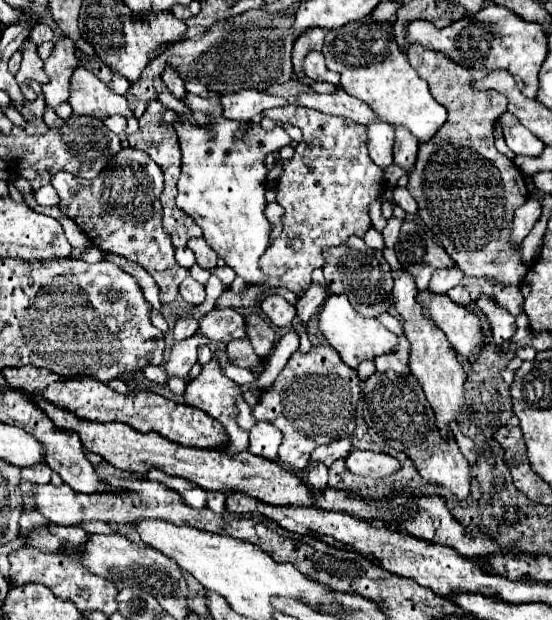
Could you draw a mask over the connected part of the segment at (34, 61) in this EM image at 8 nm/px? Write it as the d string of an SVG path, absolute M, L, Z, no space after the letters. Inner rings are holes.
M23 44L23 62L17 72L17 78L19 78L19 84L23 84L29 78L33 78L41 84L45 84L45 80L49 80L49 76L45 74L45 68L43 68L43 60L37 54L35 44Z

